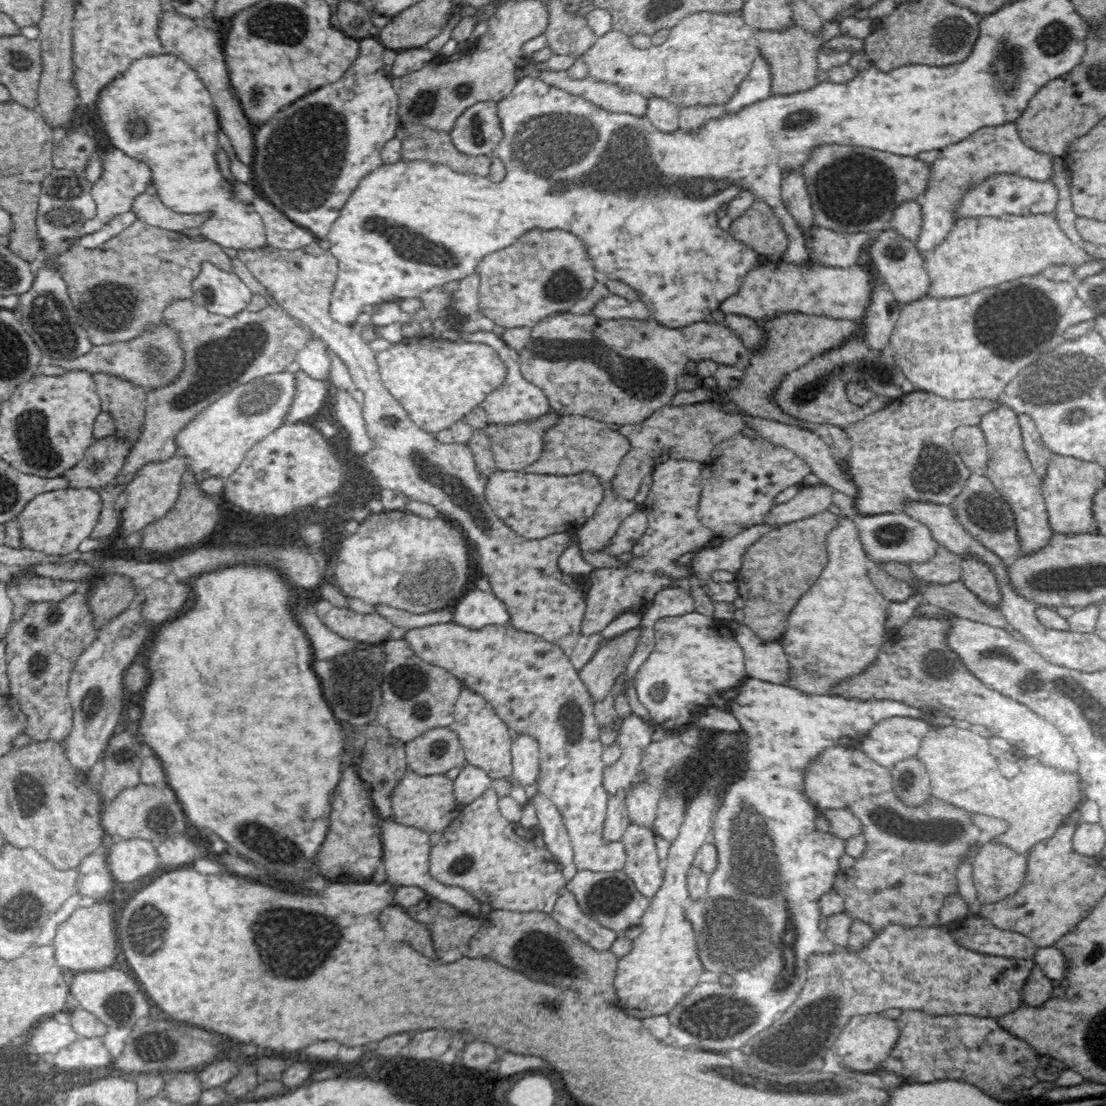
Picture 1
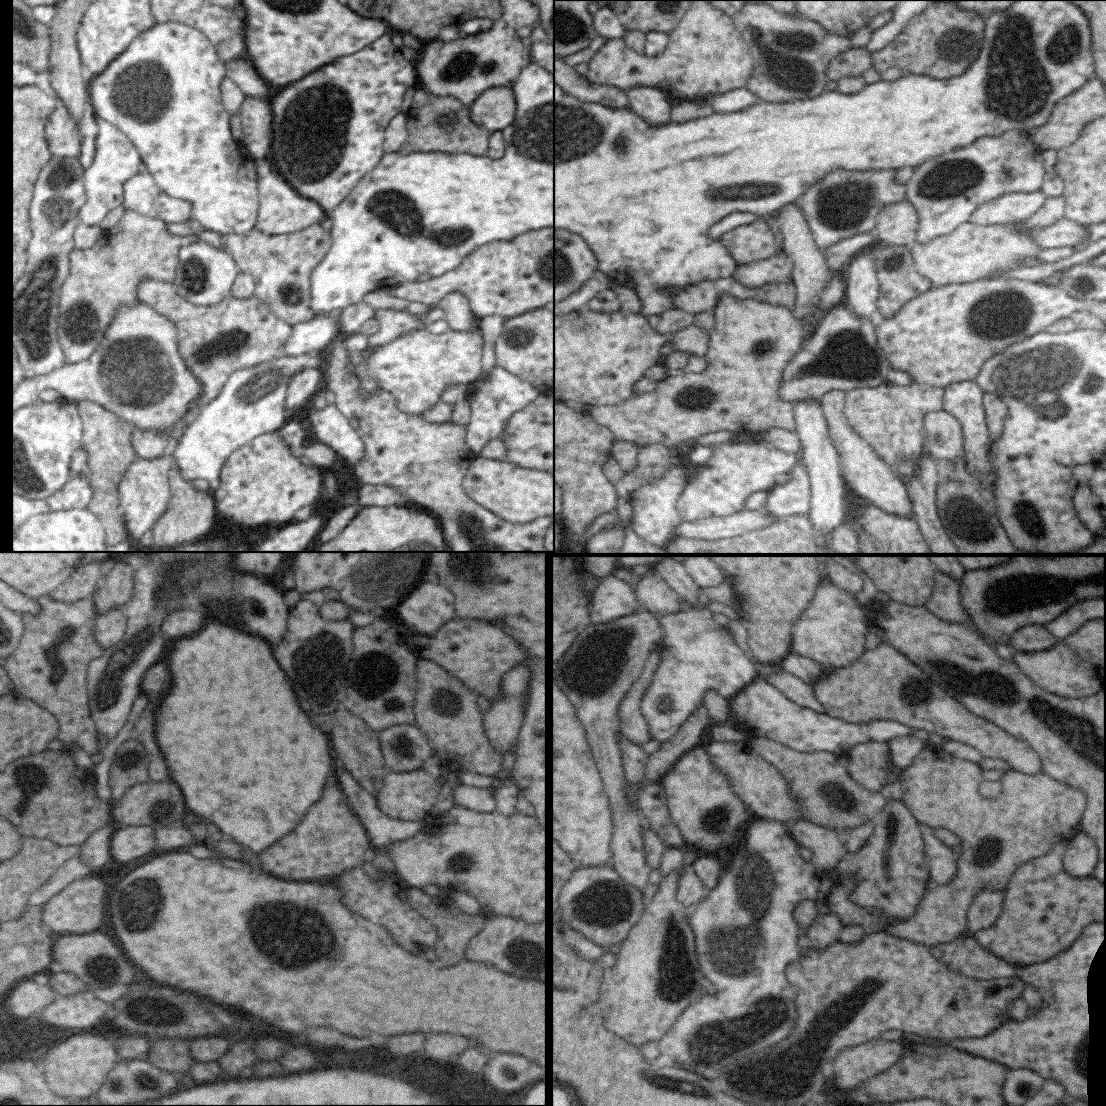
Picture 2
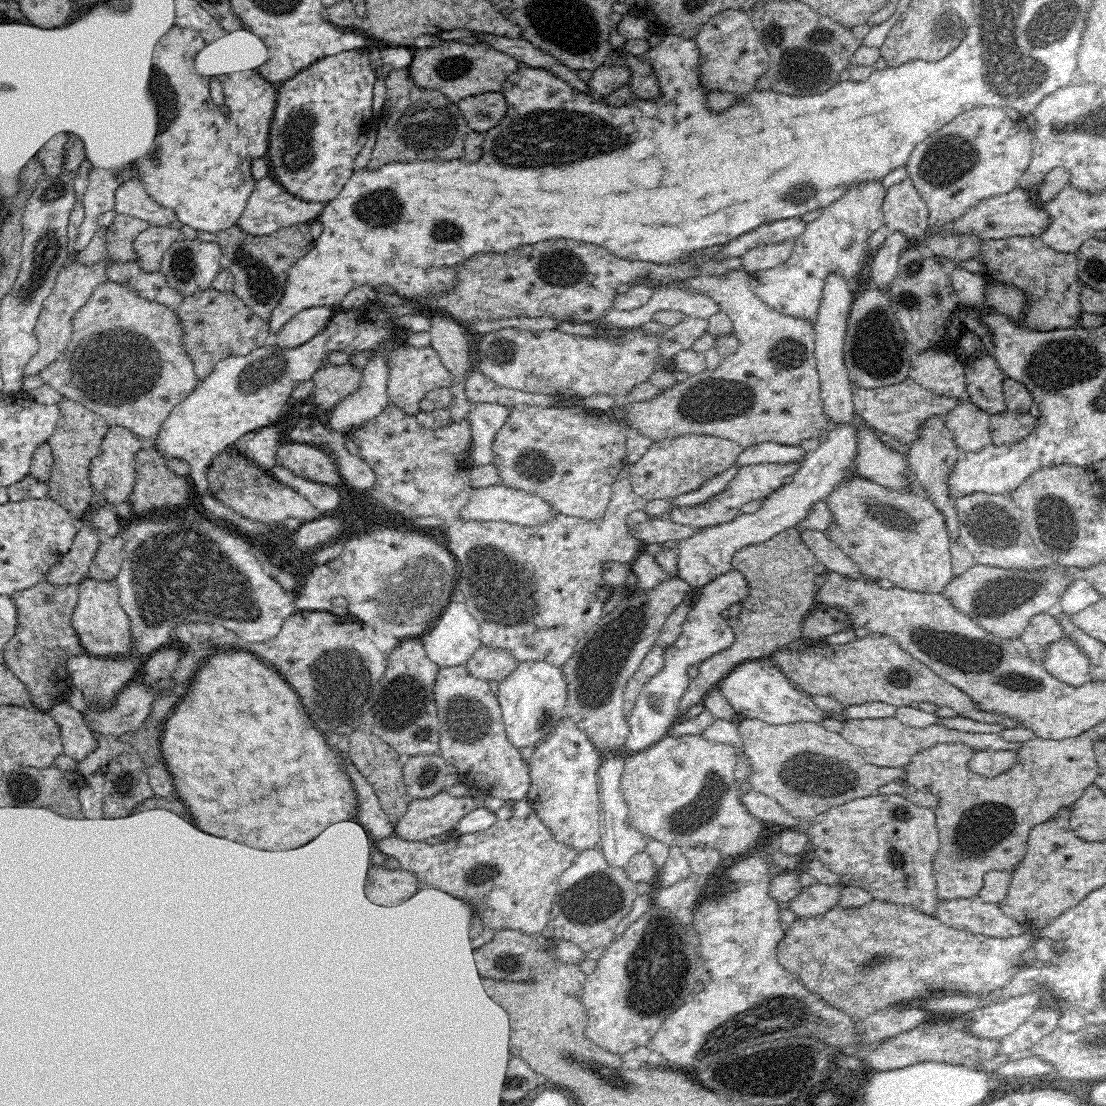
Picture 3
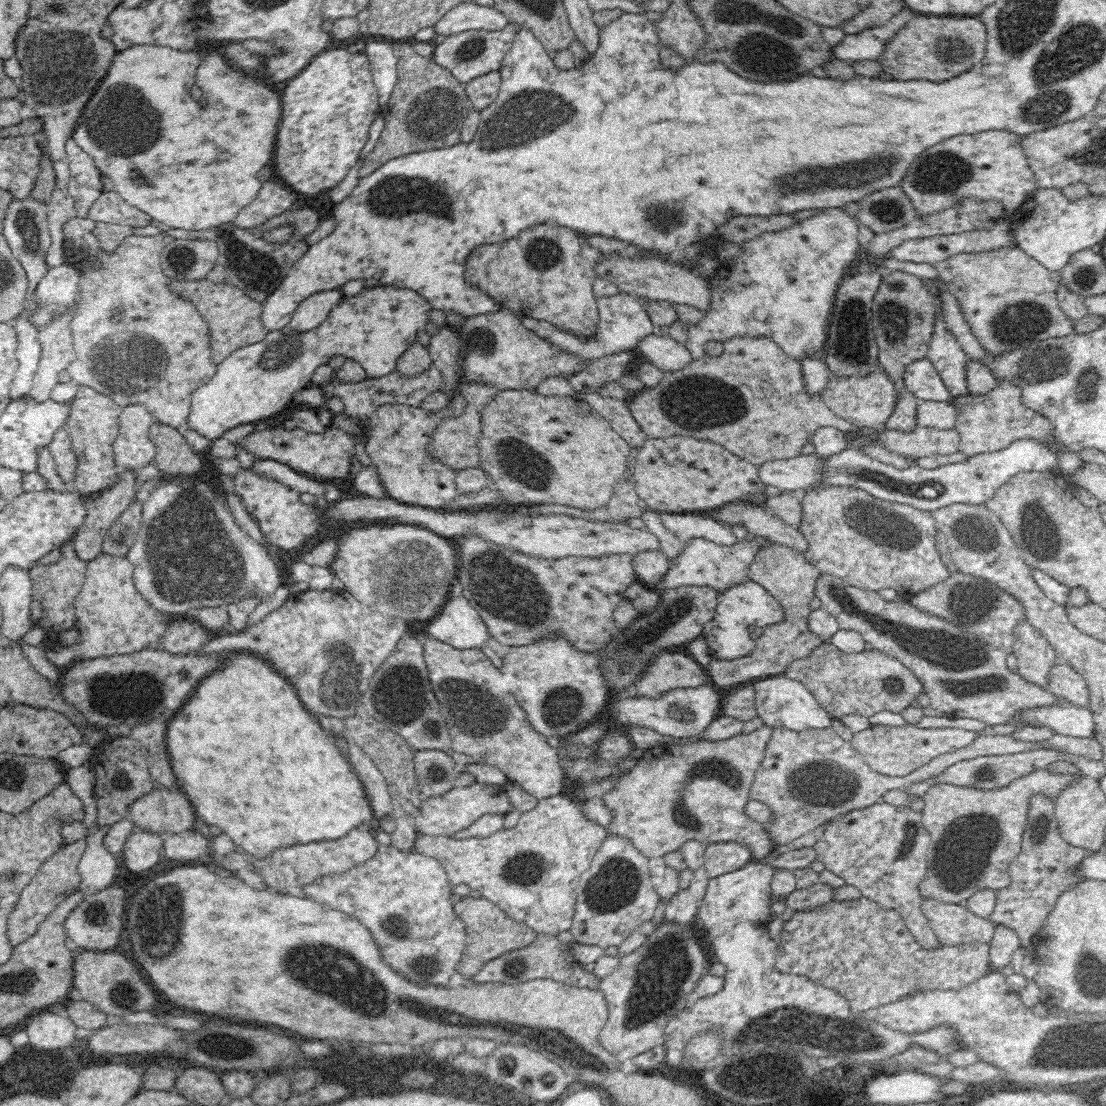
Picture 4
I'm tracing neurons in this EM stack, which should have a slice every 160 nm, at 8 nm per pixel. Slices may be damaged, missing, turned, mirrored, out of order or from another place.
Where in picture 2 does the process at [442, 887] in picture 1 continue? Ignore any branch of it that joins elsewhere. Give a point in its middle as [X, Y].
[383, 831]

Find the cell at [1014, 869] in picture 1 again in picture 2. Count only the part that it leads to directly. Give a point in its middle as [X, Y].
[988, 905]

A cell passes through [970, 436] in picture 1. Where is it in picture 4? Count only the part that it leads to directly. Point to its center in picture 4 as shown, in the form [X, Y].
[942, 416]

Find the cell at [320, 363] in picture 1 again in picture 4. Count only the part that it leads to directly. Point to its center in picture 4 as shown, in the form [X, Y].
[627, 146]

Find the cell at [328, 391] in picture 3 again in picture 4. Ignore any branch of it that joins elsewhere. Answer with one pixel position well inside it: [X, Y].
[360, 399]

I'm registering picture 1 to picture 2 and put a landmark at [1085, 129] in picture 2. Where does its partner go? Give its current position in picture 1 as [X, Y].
[1076, 117]

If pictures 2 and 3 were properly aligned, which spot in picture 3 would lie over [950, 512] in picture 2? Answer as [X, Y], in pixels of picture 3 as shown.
[975, 507]

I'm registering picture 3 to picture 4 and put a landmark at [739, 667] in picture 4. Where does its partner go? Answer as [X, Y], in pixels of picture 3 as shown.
[710, 654]

